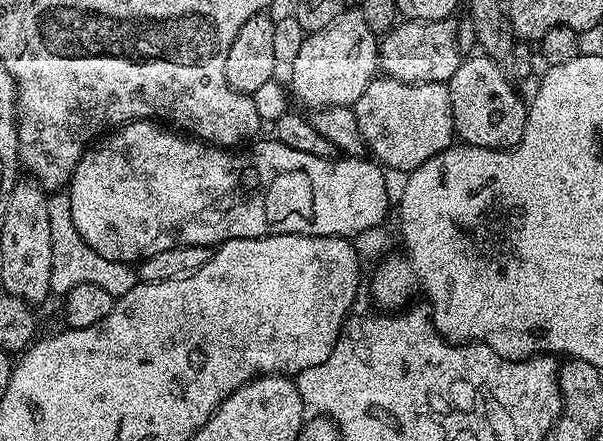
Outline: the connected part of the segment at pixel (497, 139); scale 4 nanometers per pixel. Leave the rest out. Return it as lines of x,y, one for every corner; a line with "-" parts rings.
481,54
467,55
448,82
457,139
477,148
514,148
526,129
527,101
518,97
501,63

